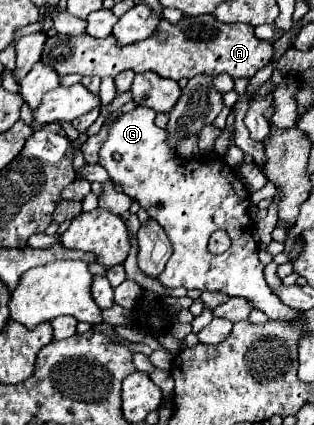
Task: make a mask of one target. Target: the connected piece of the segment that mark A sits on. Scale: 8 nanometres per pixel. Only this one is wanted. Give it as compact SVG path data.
M183 16L177 24L167 22L165 18L159 22L157 30L135 44L121 46L113 36L109 38L91 38L89 34L79 34L77 38L67 38L67 34L57 34L47 40L43 48L43 62L53 66L59 76L65 74L81 74L81 76L111 76L115 78L123 70L139 72L155 72L163 78L181 80L193 78L197 74L231 74L233 78L251 78L257 70L267 66L273 56L273 46L265 40L253 36L253 26L249 24L223 24L213 16L189 18Z

